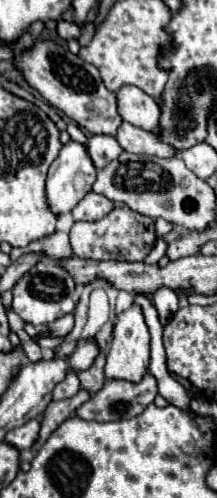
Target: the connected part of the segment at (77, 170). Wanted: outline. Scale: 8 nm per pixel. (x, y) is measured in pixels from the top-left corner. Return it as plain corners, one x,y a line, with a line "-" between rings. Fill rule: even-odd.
77,141
63,145
59,157
51,163
47,175
47,203
53,213
71,211
95,183
97,171
87,147

